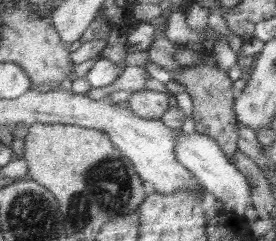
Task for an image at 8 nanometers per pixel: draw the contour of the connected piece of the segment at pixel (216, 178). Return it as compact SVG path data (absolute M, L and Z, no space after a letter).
M197 131L194 134L183 132L178 137L177 156L178 160L196 175L206 192L213 194L229 212L242 216L245 209L252 204L251 184L247 177L239 171L235 162L231 163L226 152L211 136Z

